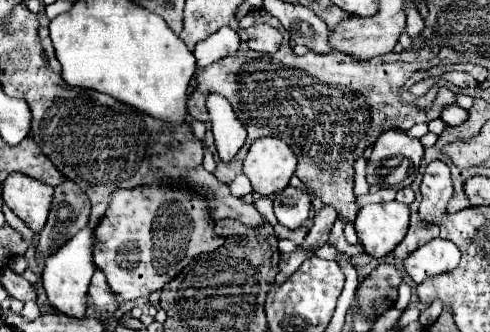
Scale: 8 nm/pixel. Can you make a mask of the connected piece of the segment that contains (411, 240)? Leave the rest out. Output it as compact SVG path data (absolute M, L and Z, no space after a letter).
M417 201L411 205L411 225L409 231L405 235L405 239L395 247L395 251L391 253L393 257L401 257L405 259L409 253L413 253L415 249L419 249L421 245L425 245L427 241L439 237L439 227L427 221L421 221L421 217L417 215Z

